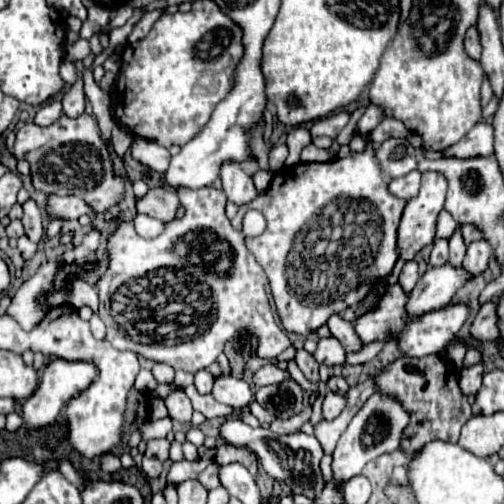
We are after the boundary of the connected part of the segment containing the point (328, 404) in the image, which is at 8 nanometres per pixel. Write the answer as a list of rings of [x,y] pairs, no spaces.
[[[327,392],[325,400],[323,400],[323,418],[325,420],[333,420],[341,414],[341,410],[345,408],[345,396],[339,396],[335,392]]]

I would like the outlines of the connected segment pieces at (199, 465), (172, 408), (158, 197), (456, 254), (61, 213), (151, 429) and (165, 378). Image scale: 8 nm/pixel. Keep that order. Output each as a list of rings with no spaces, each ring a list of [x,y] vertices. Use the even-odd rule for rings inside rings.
[[[217,447],[208,448],[205,458],[201,462],[189,462],[189,460],[179,460],[179,462],[173,462],[169,472],[167,472],[167,484],[169,486],[179,486],[181,482],[189,480],[189,478],[195,478],[207,464],[213,462],[213,456],[217,454]]]
[[[177,390],[173,394],[169,394],[165,398],[165,406],[169,410],[169,418],[171,420],[179,420],[179,422],[191,422],[191,400],[187,398],[187,394],[183,390]]]
[[[157,186],[157,188],[149,188],[149,192],[143,198],[135,198],[135,204],[137,204],[137,212],[149,214],[163,222],[171,222],[175,218],[179,198],[175,190]]]
[[[457,230],[455,234],[453,234],[453,238],[449,240],[449,248],[451,248],[451,256],[449,256],[449,264],[451,266],[461,266],[461,260],[463,260],[463,256],[465,256],[465,244],[463,244],[463,236],[461,236],[461,232]]]
[[[51,194],[47,198],[47,214],[49,220],[55,218],[63,218],[63,220],[75,220],[81,214],[89,214],[91,218],[95,218],[95,212],[77,196],[55,196]]]
[[[163,418],[163,420],[151,420],[147,426],[143,426],[143,430],[139,430],[141,438],[153,440],[153,438],[165,438],[167,432],[171,432],[171,420]]]
[[[155,364],[153,366],[153,376],[157,382],[171,382],[173,380],[173,368],[167,364]]]

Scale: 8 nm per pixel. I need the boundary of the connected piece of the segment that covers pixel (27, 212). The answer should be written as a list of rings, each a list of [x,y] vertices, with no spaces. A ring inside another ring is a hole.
[[[27,200],[21,204],[23,208],[23,228],[25,228],[25,236],[33,242],[39,242],[43,238],[43,210],[33,202]]]

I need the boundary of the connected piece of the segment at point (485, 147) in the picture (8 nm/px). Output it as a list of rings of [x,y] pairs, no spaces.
[[[479,122],[457,144],[445,150],[445,158],[477,158],[493,154],[493,126]]]

